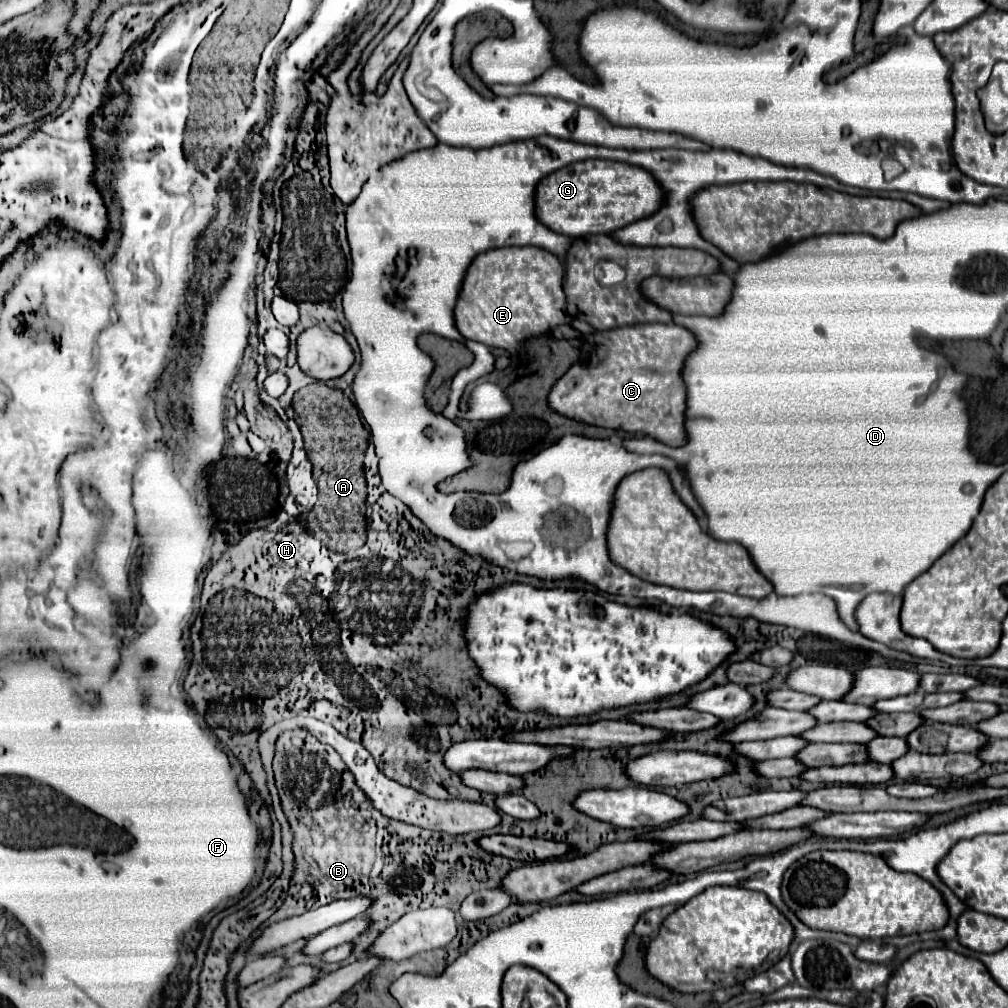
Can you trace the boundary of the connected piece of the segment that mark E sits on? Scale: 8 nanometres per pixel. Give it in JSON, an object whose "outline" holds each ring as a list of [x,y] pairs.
{"outline":[[[501,247],[483,251],[471,261],[461,283],[453,317],[455,327],[463,337],[513,353],[523,339],[567,323],[563,309],[563,263],[543,249]]]}

